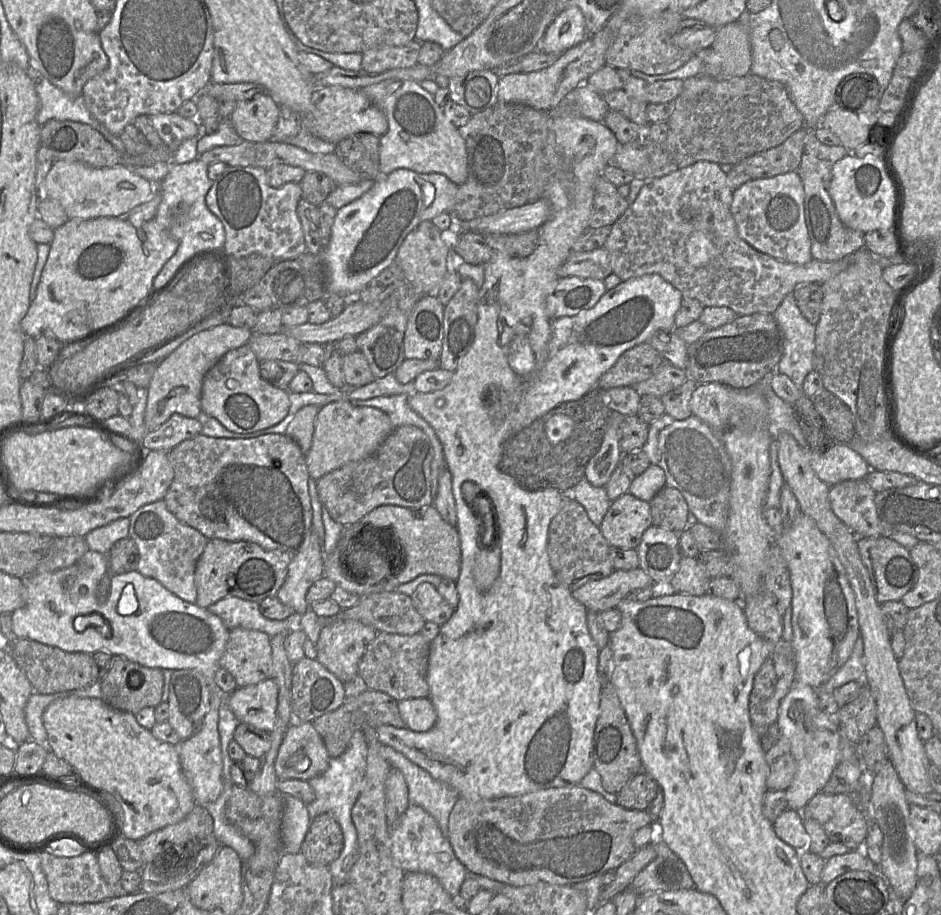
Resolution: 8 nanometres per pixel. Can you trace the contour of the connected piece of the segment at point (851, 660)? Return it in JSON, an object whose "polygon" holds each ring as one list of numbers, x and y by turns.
{"polygon":[[860,635,845,664,827,682,817,689,818,698,821,691,833,691,843,684,863,680,864,675,864,645]]}

